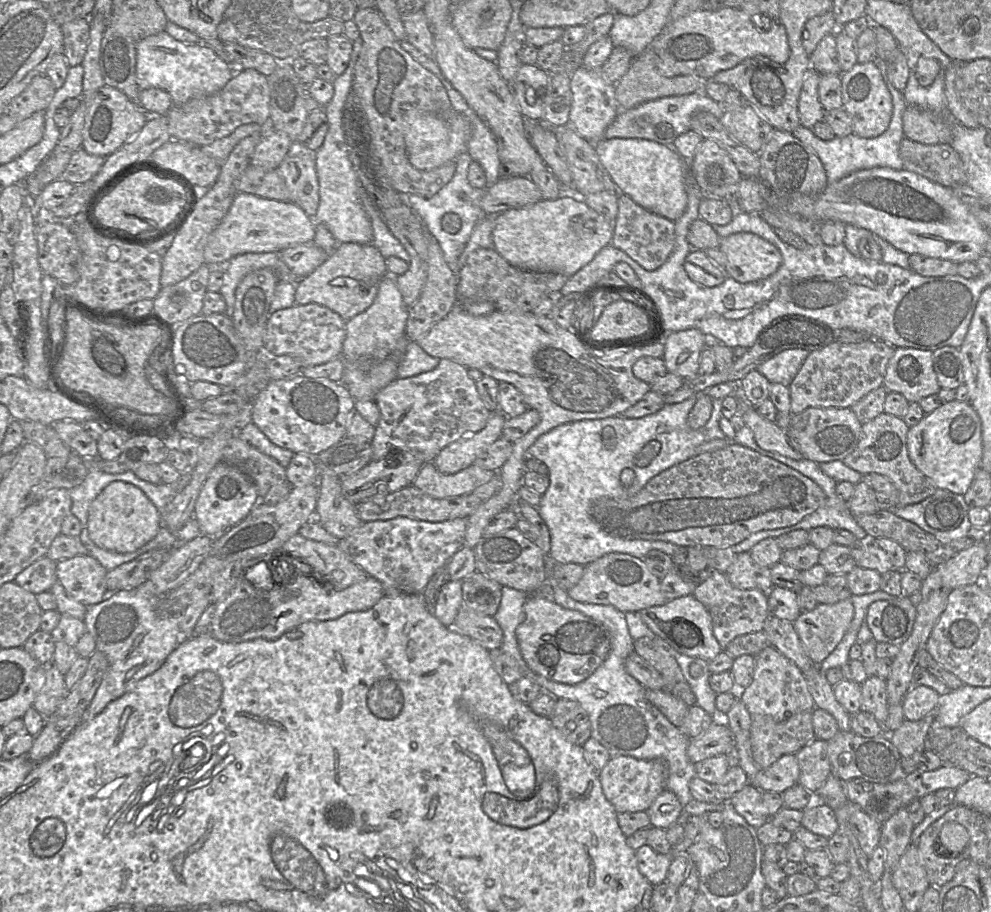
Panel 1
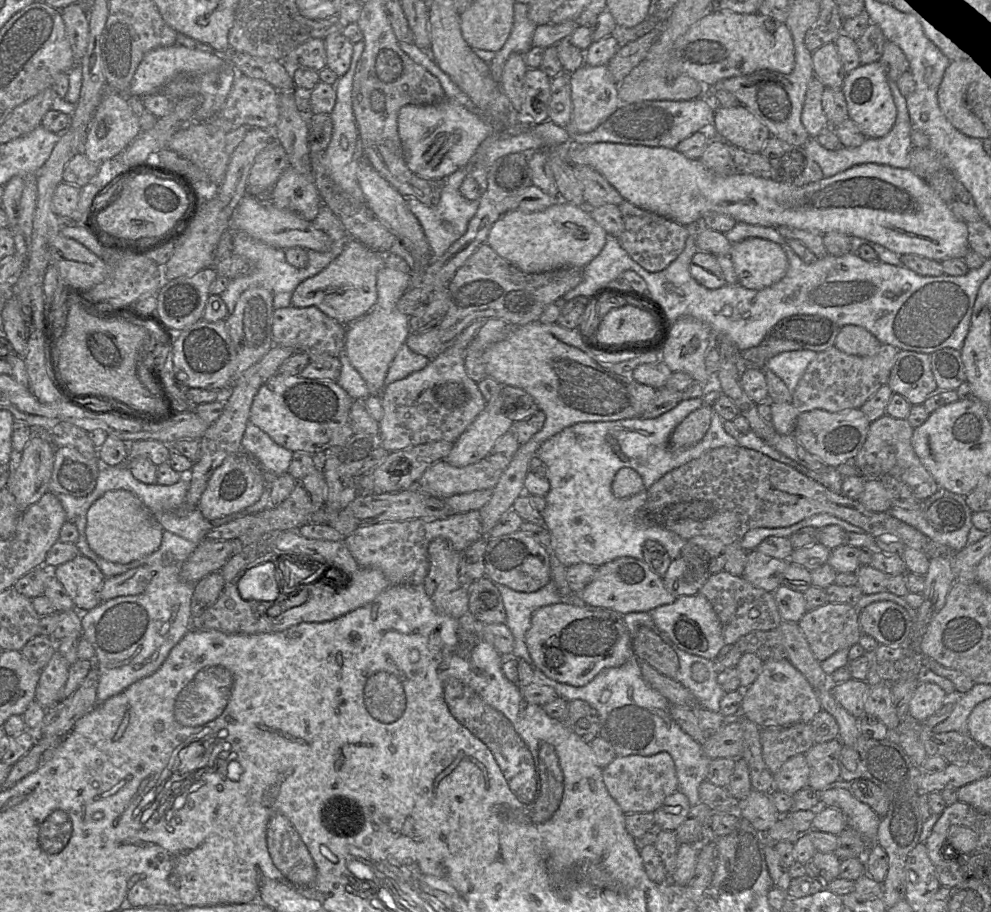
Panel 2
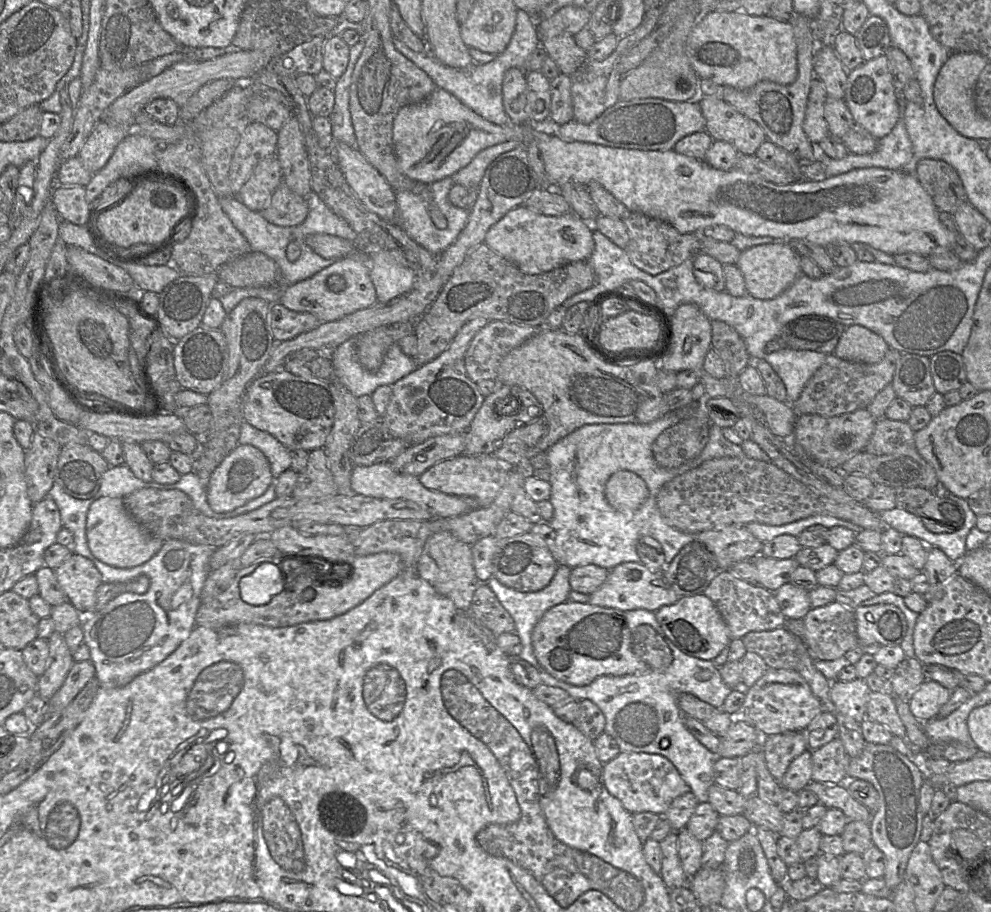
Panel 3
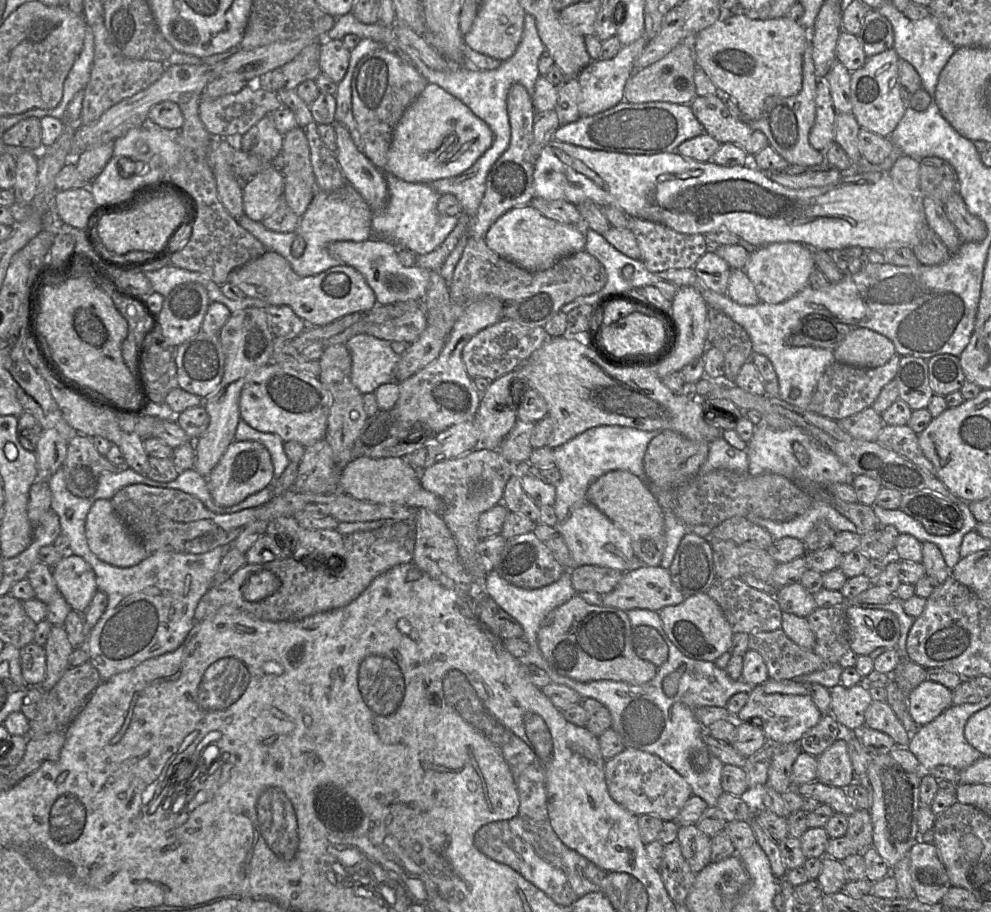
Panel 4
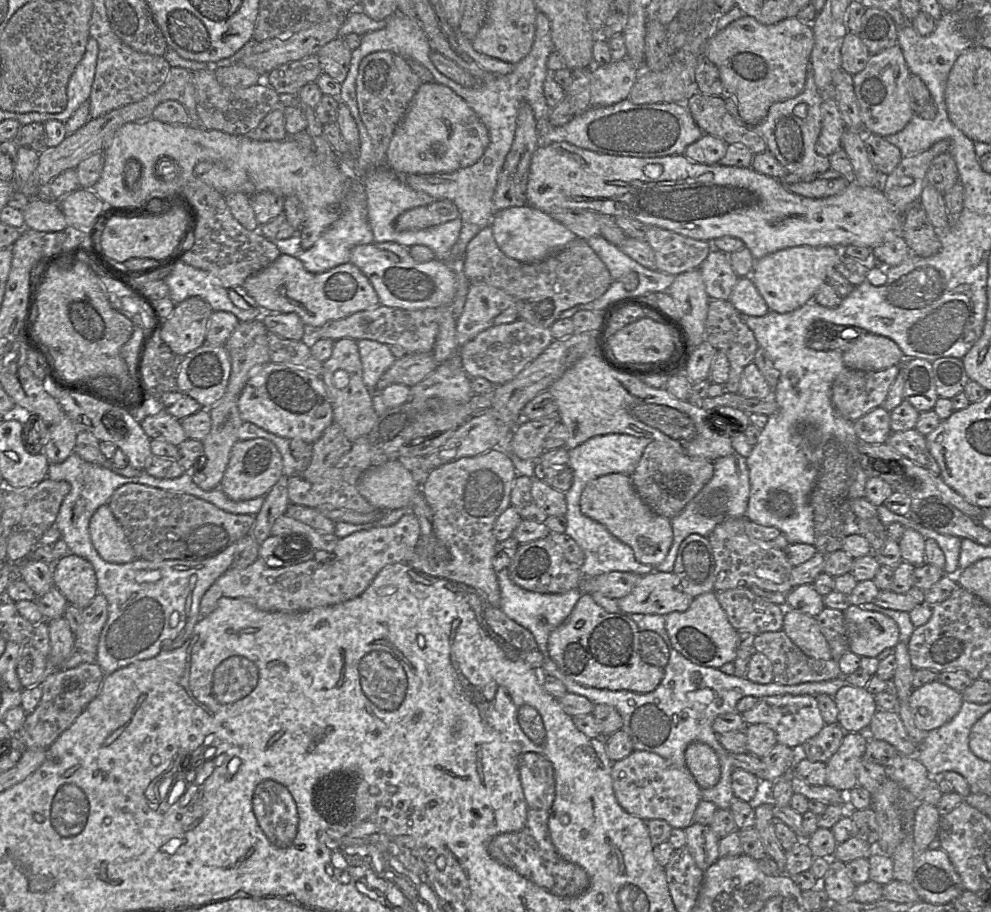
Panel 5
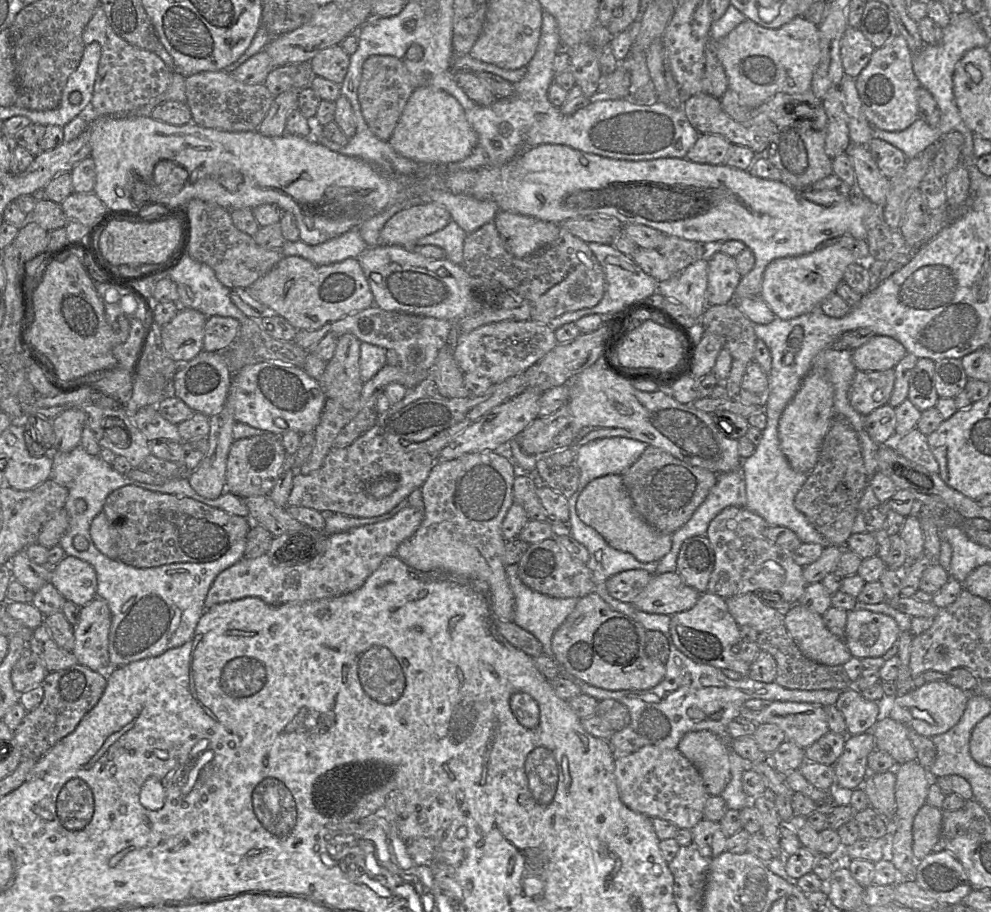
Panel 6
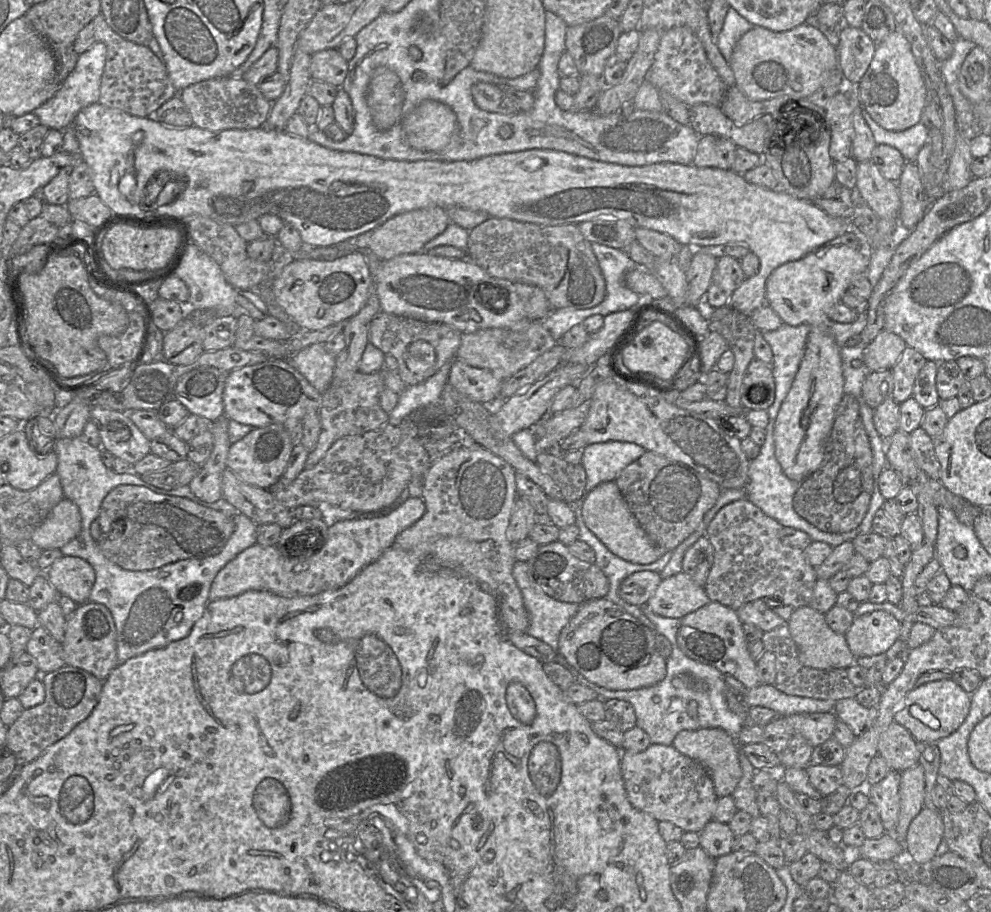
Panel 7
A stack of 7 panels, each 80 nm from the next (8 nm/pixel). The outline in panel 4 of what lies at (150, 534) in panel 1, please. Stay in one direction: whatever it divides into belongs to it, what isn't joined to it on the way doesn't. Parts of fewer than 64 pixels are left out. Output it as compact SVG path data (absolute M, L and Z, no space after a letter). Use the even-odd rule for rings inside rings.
M99 499L93 503L86 517L85 533L90 550L97 558L110 565L131 567L149 555L139 539L117 516L109 499Z

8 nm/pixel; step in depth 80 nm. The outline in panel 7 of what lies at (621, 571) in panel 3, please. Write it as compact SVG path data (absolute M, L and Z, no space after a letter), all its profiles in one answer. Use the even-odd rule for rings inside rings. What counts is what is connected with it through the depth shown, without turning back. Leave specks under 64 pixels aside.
M681 571L663 579L646 604L657 615L681 619L709 602L705 588Z

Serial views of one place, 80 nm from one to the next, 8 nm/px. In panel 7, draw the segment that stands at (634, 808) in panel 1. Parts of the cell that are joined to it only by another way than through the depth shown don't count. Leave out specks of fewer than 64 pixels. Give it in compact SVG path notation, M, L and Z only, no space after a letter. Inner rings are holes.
M651 744L641 752L621 752L621 774L629 802L657 821L668 821L684 832L699 833L713 820L718 796L706 768L672 745Z

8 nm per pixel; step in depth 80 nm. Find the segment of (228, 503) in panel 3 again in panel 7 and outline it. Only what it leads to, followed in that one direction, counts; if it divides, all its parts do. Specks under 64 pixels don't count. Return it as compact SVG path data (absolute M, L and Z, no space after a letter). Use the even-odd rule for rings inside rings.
M273 423L265 427L253 428L241 440L231 444L227 456L227 468L243 482L268 490L278 483L292 450L293 445L283 424Z

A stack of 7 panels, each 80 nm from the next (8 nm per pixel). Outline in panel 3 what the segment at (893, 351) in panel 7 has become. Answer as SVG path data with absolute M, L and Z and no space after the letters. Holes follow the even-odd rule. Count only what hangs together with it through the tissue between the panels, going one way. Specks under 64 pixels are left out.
M851 325L841 335L833 354L850 362L876 364L888 350L889 346L878 334L863 326Z

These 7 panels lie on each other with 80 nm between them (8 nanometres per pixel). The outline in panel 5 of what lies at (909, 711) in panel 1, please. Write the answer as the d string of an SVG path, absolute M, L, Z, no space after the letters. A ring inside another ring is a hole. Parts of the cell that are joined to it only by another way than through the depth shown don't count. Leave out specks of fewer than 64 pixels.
M938 680L913 689L909 698L916 726L927 732L949 722L959 712L962 703L961 692Z

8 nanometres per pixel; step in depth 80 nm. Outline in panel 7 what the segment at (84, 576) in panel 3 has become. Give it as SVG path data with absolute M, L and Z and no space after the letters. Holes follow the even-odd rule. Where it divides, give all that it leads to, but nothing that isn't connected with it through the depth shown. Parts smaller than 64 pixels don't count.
M62 556L43 573L60 595L69 597L78 605L88 601L95 582L95 571L86 560Z

